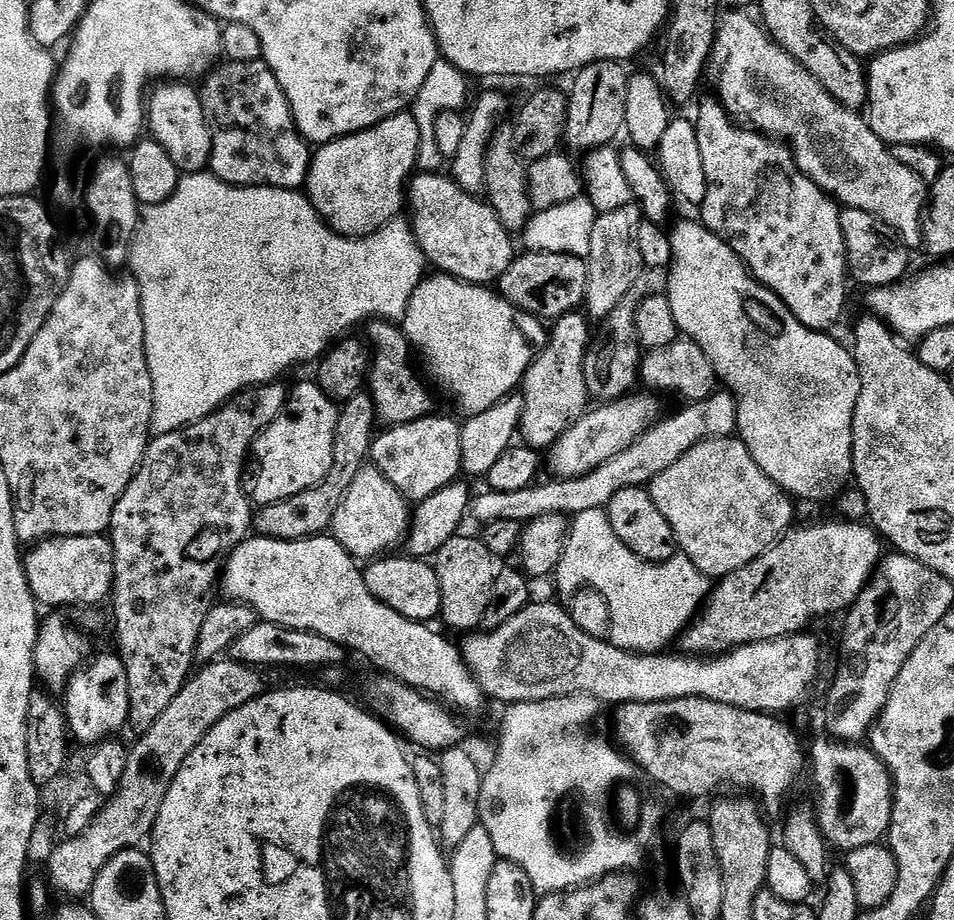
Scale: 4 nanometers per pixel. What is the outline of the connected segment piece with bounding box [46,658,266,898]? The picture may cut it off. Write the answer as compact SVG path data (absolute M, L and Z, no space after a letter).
M231 658L213 661L195 671L178 692L178 697L170 702L165 713L154 722L150 730L136 738L134 746L128 748L126 770L122 774L122 780L118 782L116 792L103 801L100 812L86 827L85 832L72 839L61 839L55 845L53 856L46 865L47 883L52 883L64 898L87 897L102 866L106 866L106 862L110 862L114 854L127 848L140 848L143 840L147 841L156 828L162 802L166 802L166 794L182 762L186 762L186 758L197 748L202 738L226 714L264 695L264 676L261 669L239 664Z

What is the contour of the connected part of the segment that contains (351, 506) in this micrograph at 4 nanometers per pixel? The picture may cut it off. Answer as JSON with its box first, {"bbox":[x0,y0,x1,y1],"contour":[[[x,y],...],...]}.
{"bbox":[330,466,409,562],"contour":[[[366,466],[350,482],[350,490],[346,490],[332,519],[330,535],[357,561],[368,562],[395,549],[392,547],[407,537],[409,523],[409,501],[375,466]]]}

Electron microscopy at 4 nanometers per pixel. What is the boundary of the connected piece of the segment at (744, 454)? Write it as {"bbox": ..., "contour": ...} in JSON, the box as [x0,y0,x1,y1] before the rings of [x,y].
{"bbox":[650,436,793,578],"contour":[[[727,436],[724,440],[707,440],[698,442],[670,470],[662,470],[658,478],[650,485],[652,501],[658,510],[662,510],[662,518],[670,522],[670,530],[674,530],[674,538],[679,551],[702,570],[710,578],[729,576],[734,570],[754,562],[772,544],[775,544],[785,532],[793,527],[793,497],[783,492],[777,484],[750,458],[750,450],[736,436]]]}

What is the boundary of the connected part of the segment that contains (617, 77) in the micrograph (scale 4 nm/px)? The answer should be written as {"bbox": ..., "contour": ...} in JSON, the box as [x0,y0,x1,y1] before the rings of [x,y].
{"bbox":[564,60,630,148],"contour":[[[596,60],[593,64],[585,64],[580,71],[575,73],[572,84],[572,92],[567,93],[568,97],[568,116],[564,120],[564,140],[572,148],[602,148],[613,143],[612,139],[616,135],[621,135],[626,121],[630,115],[628,109],[628,88],[630,92],[630,76],[624,69],[625,65],[618,60]]]}

